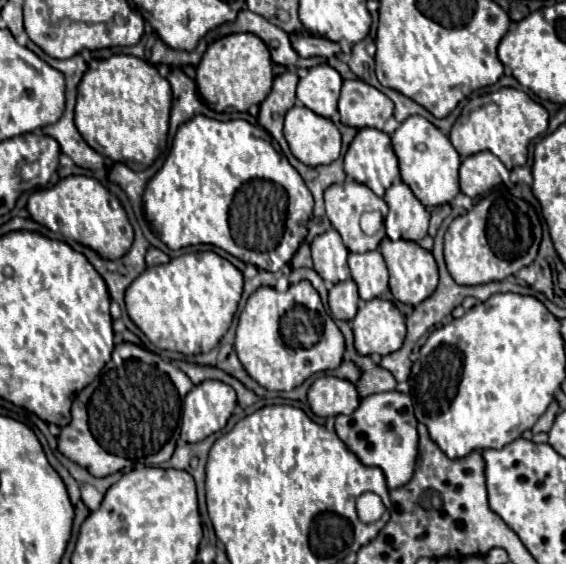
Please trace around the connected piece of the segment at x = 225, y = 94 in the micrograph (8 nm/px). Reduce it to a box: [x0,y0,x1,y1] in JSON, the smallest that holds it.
[196,34,272,112]

